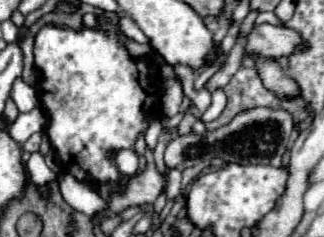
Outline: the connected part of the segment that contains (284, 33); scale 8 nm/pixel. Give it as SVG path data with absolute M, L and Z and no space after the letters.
M258 24L252 28L252 32L246 36L246 54L262 54L266 58L278 58L278 56L290 56L294 48L302 44L300 36L282 26L272 24Z

